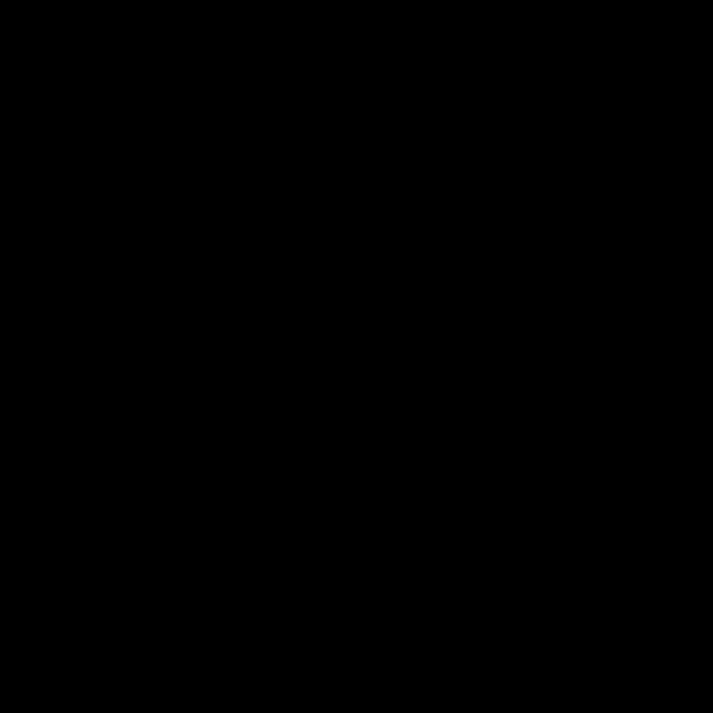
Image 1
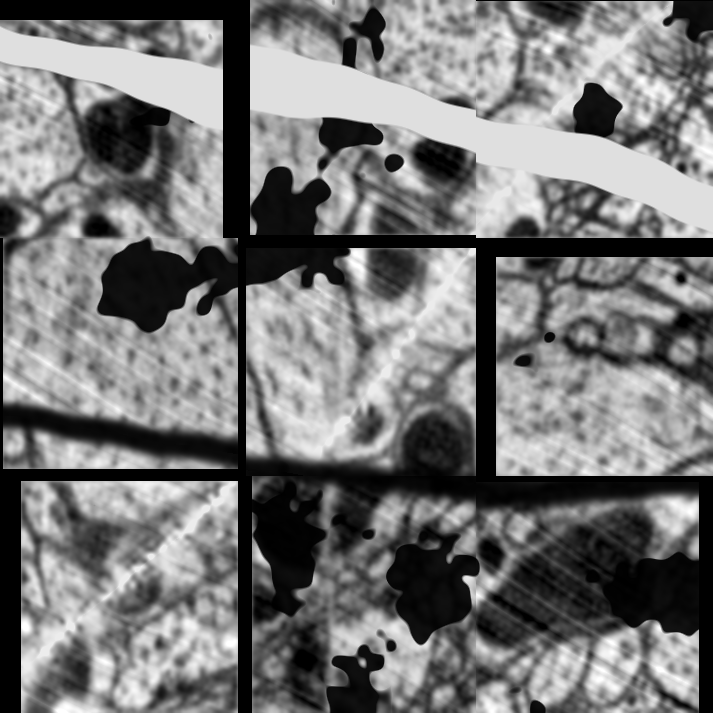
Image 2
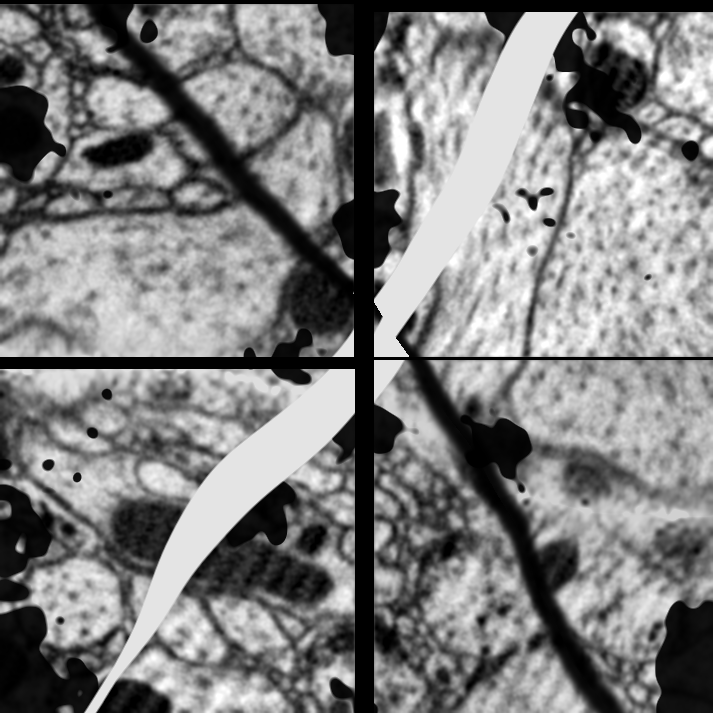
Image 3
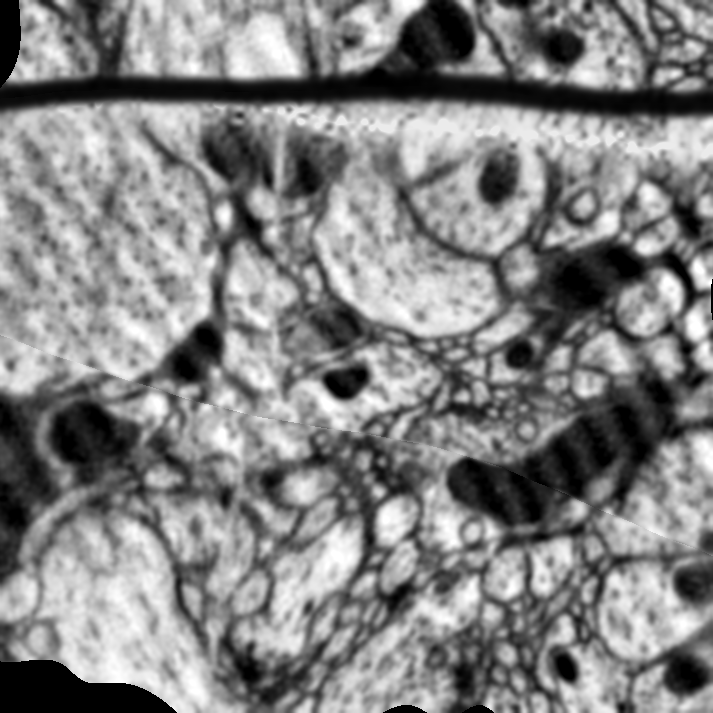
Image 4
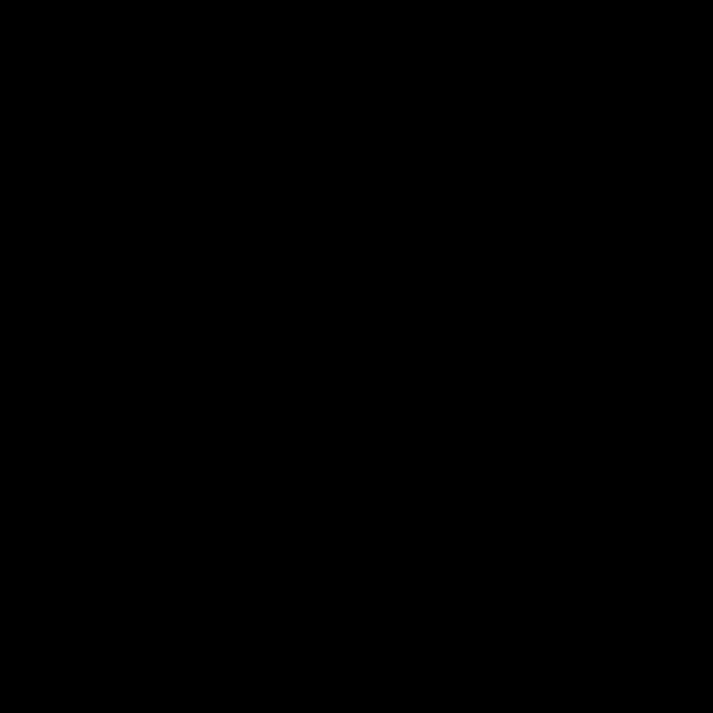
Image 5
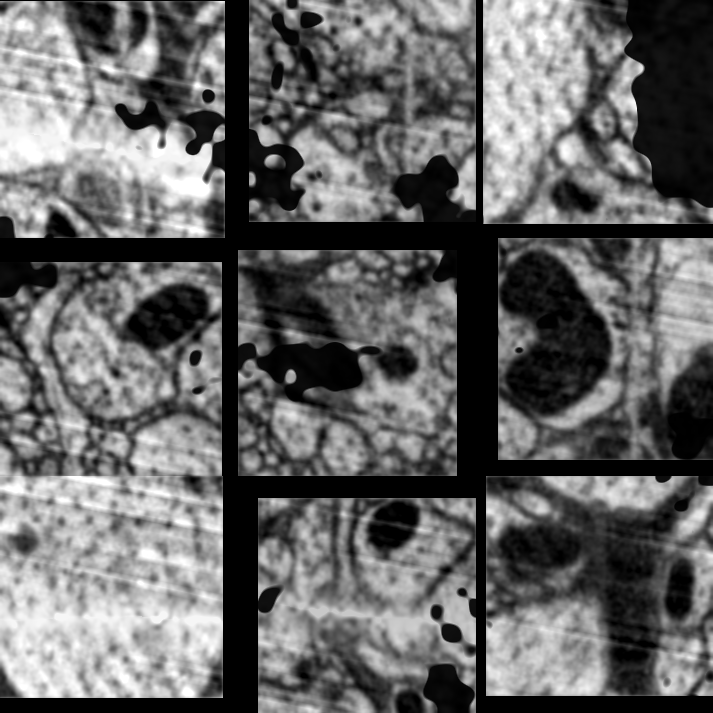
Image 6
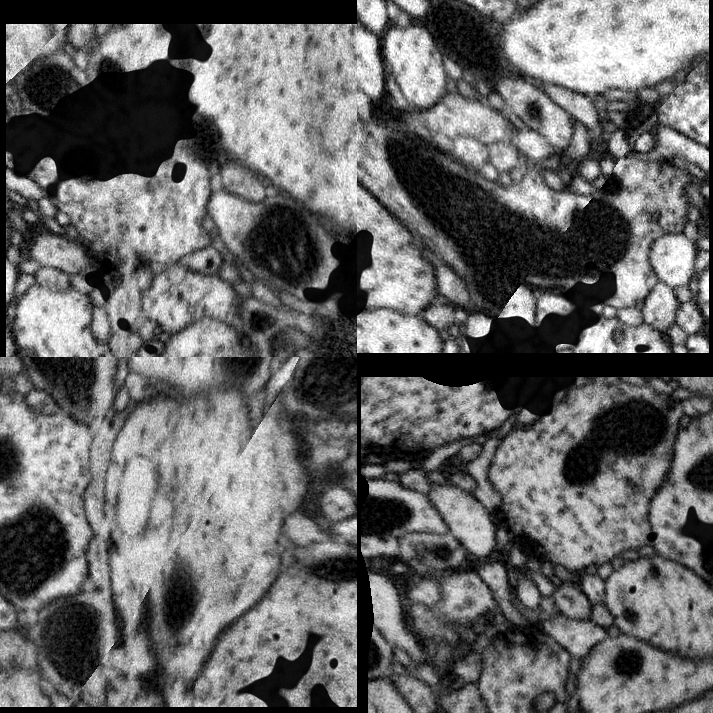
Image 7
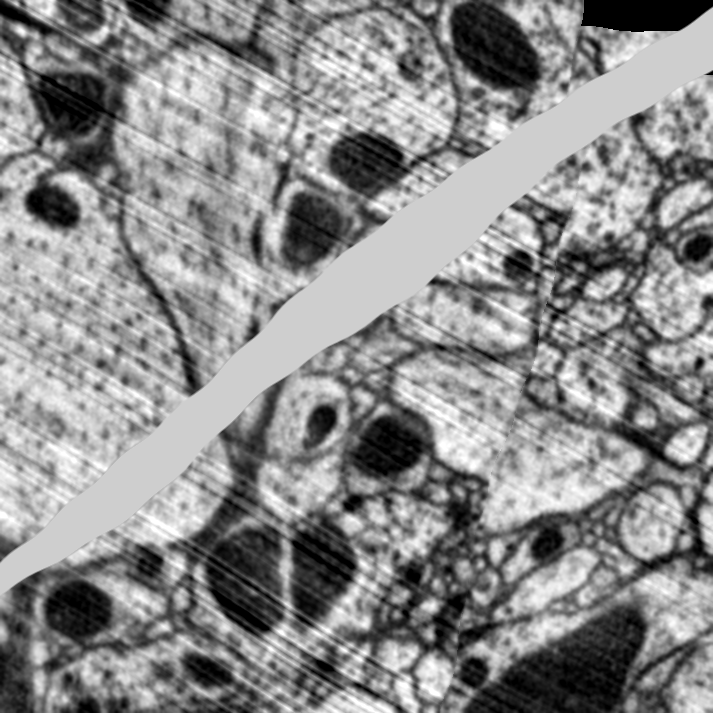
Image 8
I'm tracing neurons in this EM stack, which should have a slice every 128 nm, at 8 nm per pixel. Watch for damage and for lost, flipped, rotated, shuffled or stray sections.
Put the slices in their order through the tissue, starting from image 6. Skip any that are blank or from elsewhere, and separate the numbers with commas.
6, 4, 7, 8, 2, 3

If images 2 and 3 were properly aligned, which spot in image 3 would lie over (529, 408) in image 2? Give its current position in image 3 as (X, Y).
(252, 273)

